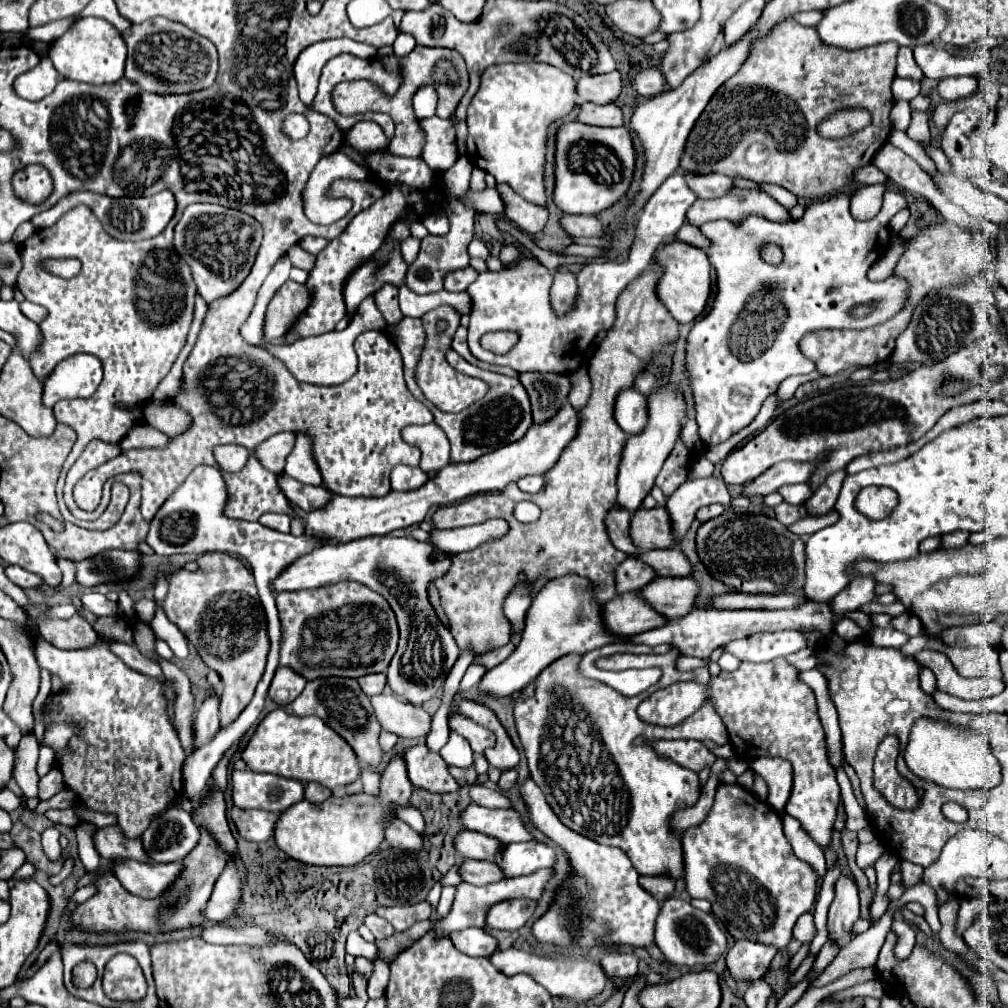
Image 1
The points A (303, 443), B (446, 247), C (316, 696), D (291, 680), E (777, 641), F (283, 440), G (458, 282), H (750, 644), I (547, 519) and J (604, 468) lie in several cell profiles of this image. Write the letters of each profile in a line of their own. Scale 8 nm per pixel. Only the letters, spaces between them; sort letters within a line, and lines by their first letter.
A
B
C
D
E H
F
G
I J

